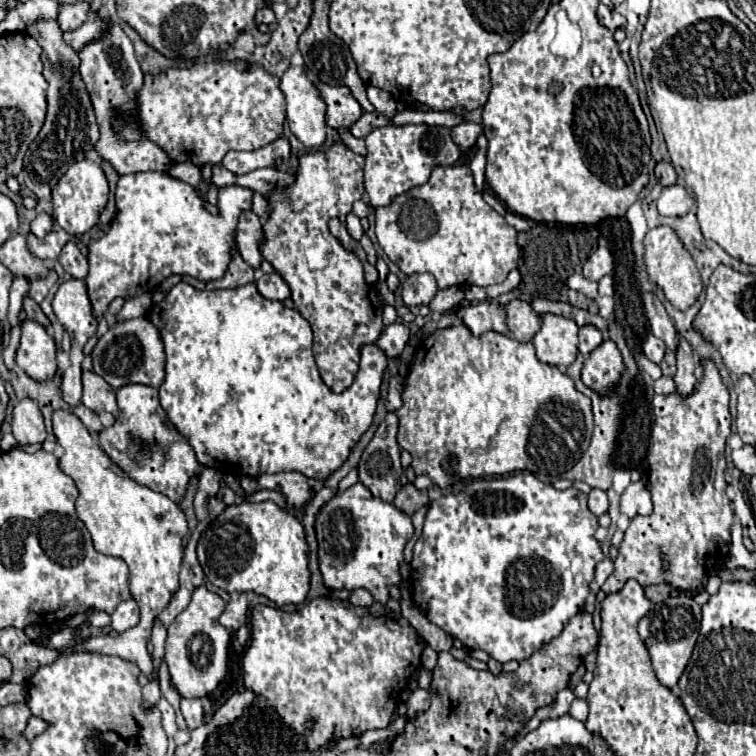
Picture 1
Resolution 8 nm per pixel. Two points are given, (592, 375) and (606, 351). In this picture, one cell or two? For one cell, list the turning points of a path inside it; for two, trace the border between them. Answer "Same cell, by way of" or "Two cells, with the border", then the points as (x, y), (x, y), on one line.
Same cell, by way of (590, 368)

